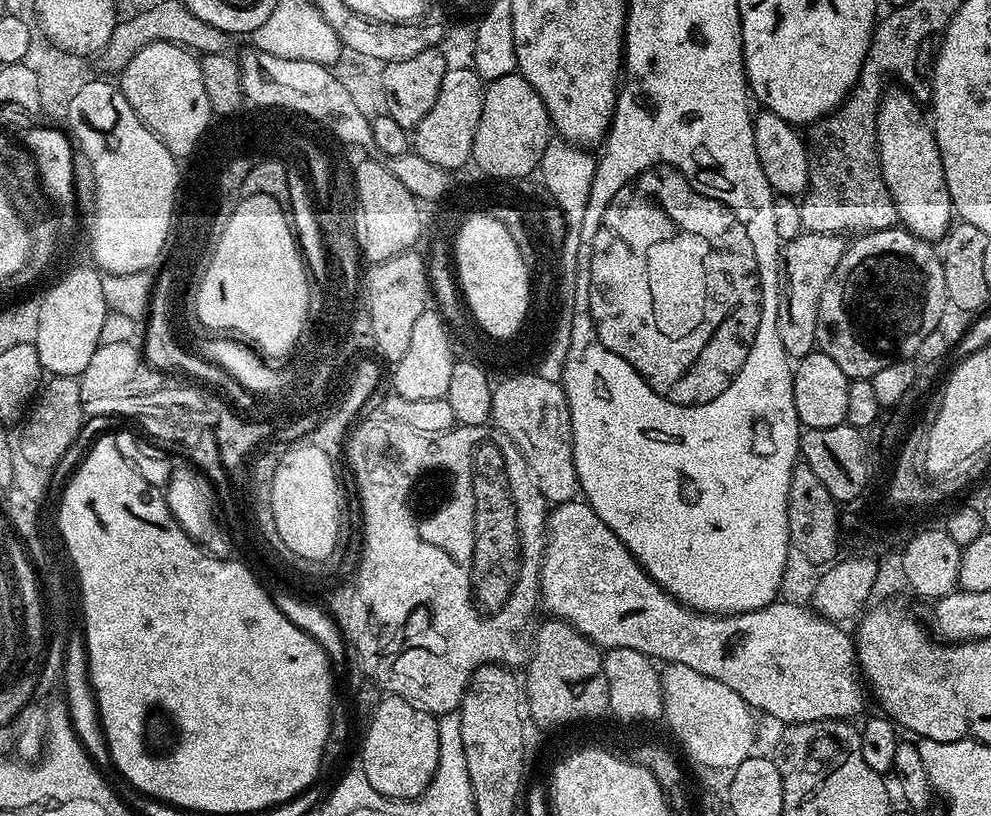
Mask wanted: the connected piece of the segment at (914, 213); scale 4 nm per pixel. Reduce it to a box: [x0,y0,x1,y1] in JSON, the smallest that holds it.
[876,88,954,242]

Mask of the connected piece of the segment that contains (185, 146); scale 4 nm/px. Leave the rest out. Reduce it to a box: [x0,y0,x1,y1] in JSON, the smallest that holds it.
[118,40,213,155]

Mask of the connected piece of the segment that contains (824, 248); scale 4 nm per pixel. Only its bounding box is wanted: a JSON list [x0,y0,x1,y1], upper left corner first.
[776,231,846,362]

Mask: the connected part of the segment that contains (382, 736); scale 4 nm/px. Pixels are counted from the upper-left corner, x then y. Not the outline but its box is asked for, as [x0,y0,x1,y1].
[360,695,438,800]

